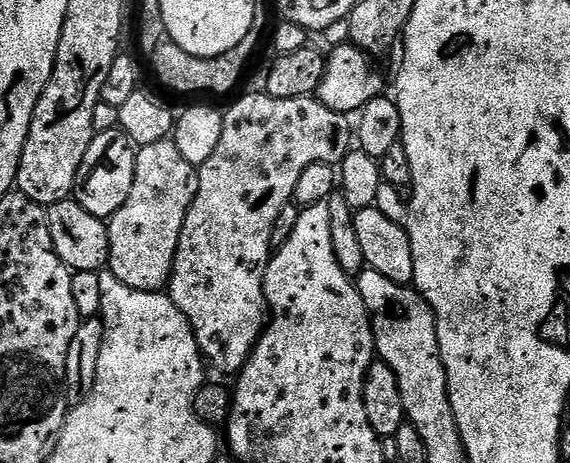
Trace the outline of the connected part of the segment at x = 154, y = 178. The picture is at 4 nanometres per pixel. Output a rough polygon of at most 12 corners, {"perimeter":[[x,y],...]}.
{"perimeter":[[174,139],[136,151],[107,224],[109,271],[170,285],[198,167]]}

